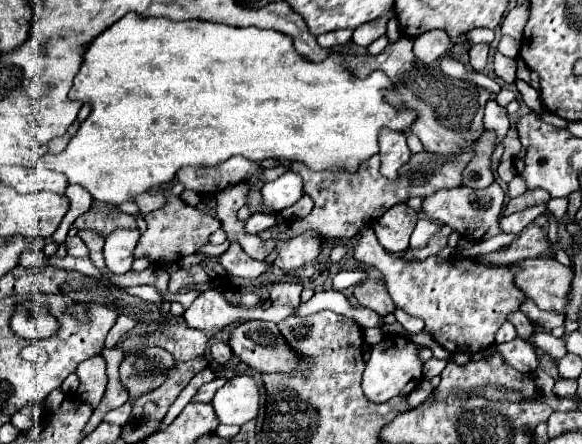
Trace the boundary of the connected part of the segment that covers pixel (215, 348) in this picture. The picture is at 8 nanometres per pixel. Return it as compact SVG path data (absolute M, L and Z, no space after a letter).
M213 342L213 344L209 346L209 354L211 354L211 358L213 358L215 364L225 364L225 362L231 360L231 356L233 356L229 344L223 344L223 342Z

